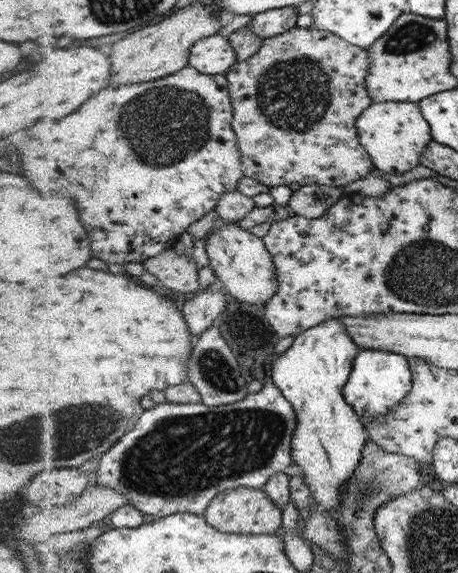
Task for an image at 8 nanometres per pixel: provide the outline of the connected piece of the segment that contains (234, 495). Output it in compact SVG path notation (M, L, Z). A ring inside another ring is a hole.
M243 486L217 495L205 515L212 525L223 532L269 534L283 527L284 509L265 489Z

